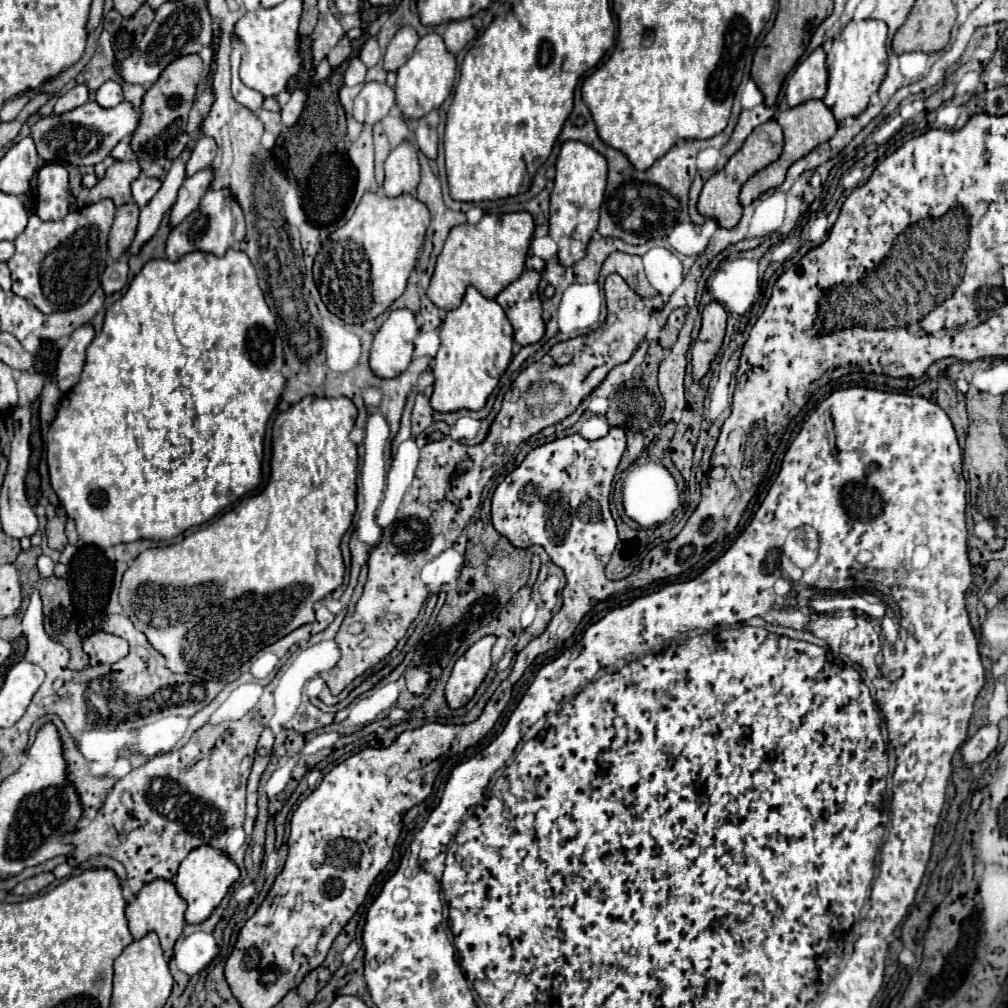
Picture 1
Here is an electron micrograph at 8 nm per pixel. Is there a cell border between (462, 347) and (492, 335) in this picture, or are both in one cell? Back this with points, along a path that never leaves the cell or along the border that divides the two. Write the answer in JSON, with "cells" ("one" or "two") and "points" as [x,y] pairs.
{"cells":"one","points":[[480,351]]}

